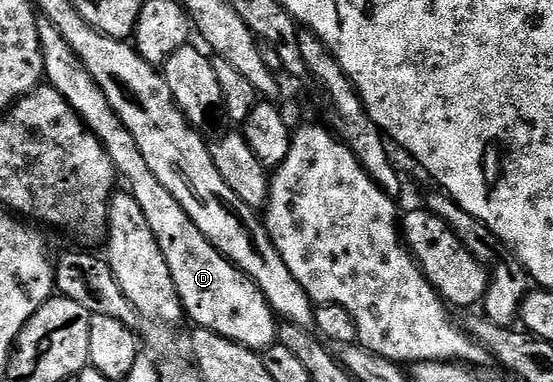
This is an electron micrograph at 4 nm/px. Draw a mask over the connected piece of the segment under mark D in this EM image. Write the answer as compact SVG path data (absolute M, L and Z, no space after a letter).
M40 18L36 21L38 42L42 50L44 63L44 80L60 94L81 118L88 128L100 139L100 145L112 159L119 179L126 183L134 202L142 206L142 214L146 214L146 223L154 238L158 238L158 246L162 246L162 255L166 258L166 266L170 266L170 274L174 278L174 286L178 290L178 298L184 307L185 317L197 328L205 328L219 336L230 338L248 348L263 350L278 340L278 320L268 305L268 299L261 294L258 286L249 276L245 276L235 264L230 263L214 245L194 226L192 219L178 206L178 198L154 178L150 166L146 166L146 158L138 150L138 142L134 142L134 134L122 126L114 106L102 94L102 86L94 82L90 70L70 50L70 42L62 38L62 33L54 26L54 22Z

